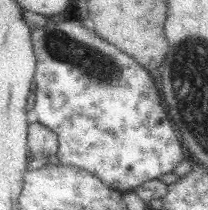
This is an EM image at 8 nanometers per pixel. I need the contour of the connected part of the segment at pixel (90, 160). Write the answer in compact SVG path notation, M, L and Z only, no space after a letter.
M49 20L43 27L32 29L32 40L38 57L34 117L59 136L57 156L61 163L85 169L107 186L125 194L145 181L172 173L178 163L188 158L180 139L177 139L177 132L173 131L167 119L168 113L161 107L159 93L147 68L137 64L126 53L119 53L115 45L93 31L89 22Z

